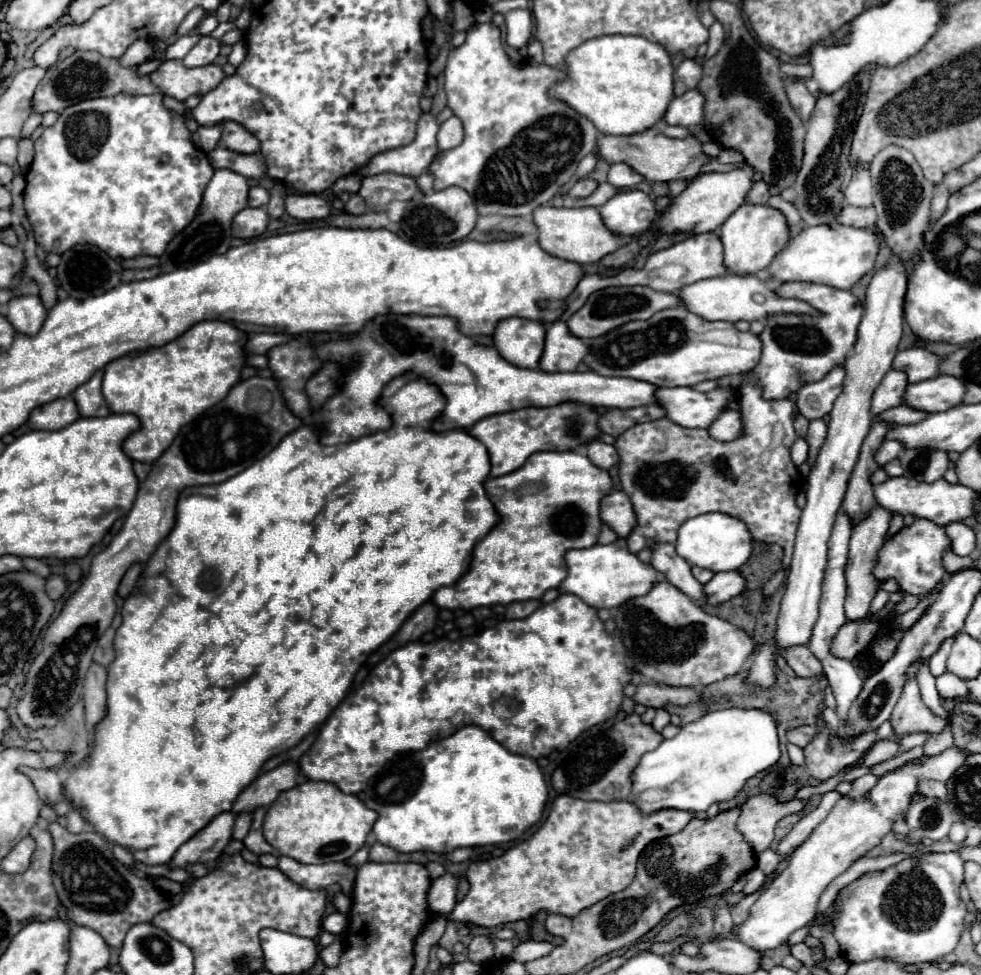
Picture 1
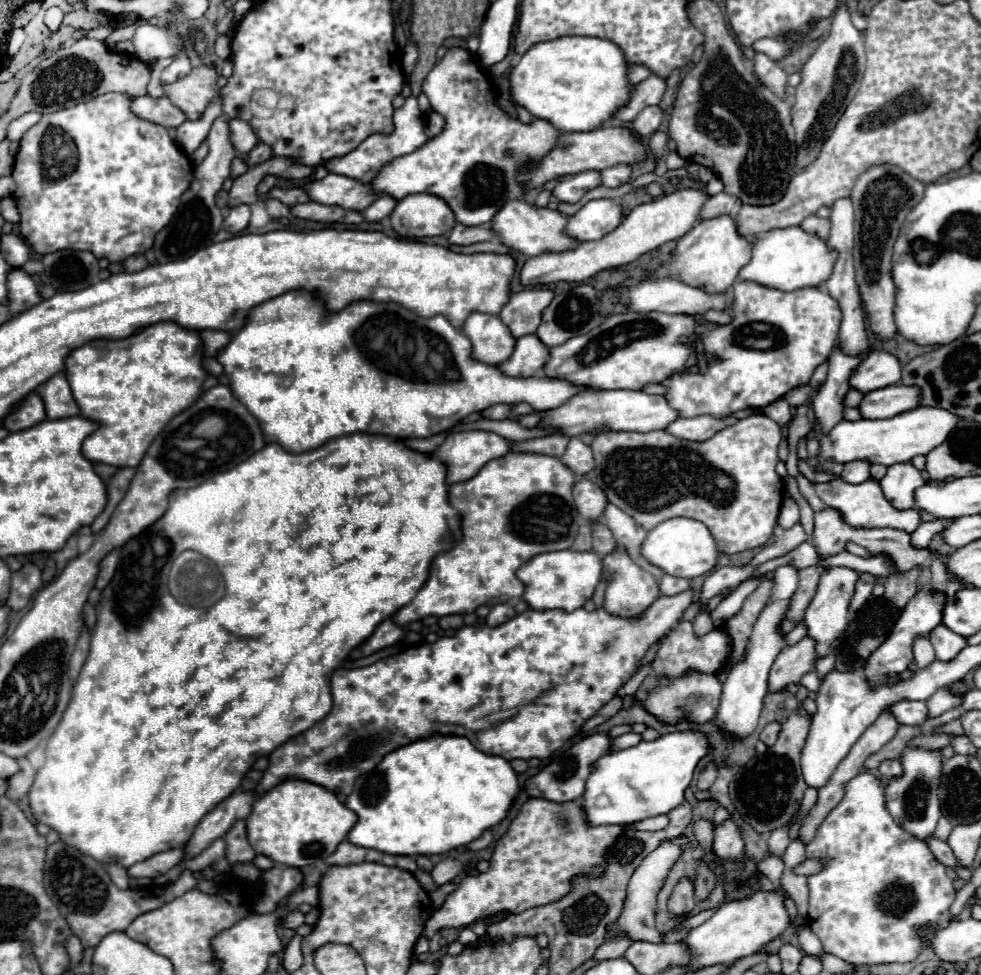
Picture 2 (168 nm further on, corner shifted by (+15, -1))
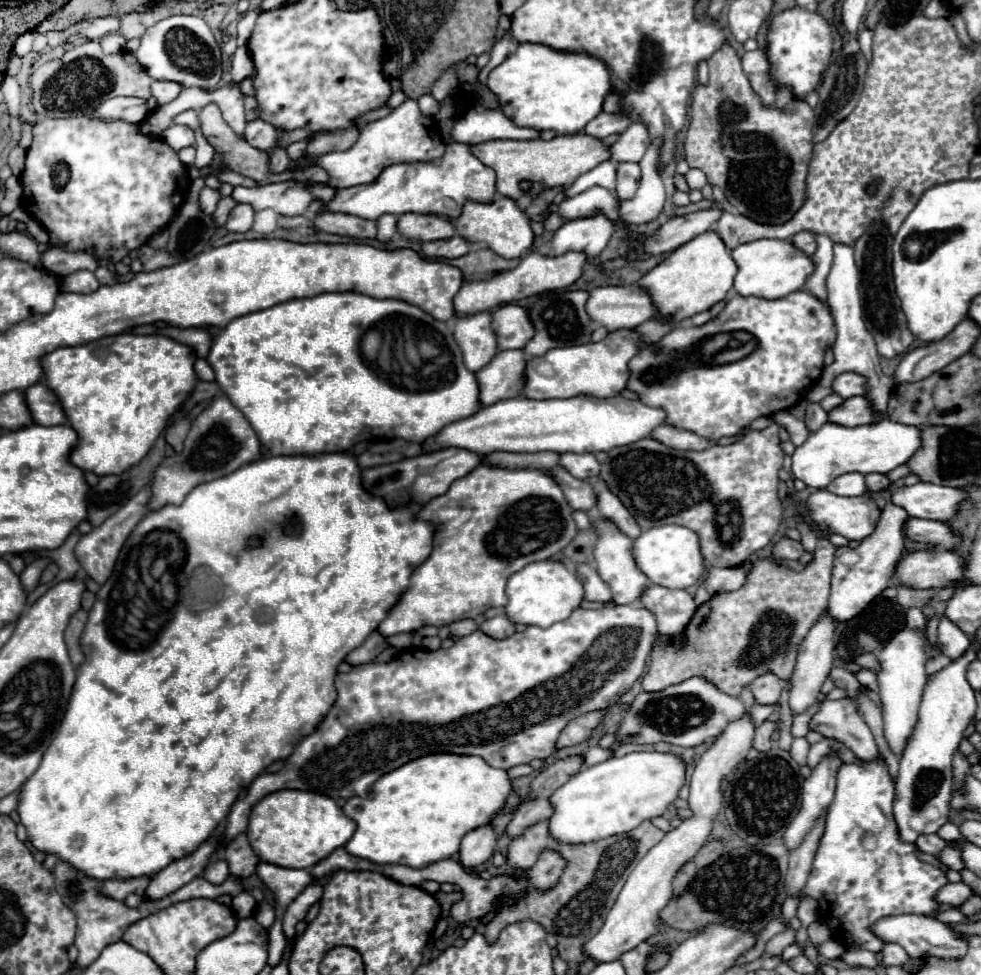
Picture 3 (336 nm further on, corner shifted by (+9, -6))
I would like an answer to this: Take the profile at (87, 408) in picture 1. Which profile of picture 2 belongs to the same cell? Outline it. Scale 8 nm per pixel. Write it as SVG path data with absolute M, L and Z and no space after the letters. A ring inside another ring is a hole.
M62 373L50 377L46 383L36 387L36 393L44 401L46 419L64 419L64 417L80 415L80 409L72 399L70 385Z

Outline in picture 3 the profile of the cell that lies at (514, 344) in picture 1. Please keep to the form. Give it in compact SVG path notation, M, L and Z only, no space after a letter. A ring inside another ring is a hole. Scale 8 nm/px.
M490 312L456 318L454 340L464 354L468 370L478 372L498 354L498 338L490 326Z

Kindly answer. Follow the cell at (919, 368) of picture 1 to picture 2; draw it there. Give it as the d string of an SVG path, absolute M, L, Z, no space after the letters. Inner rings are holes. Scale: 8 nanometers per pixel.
M872 349L852 371L850 387L860 393L868 393L874 389L896 385L900 381L900 369L902 365L894 355Z

